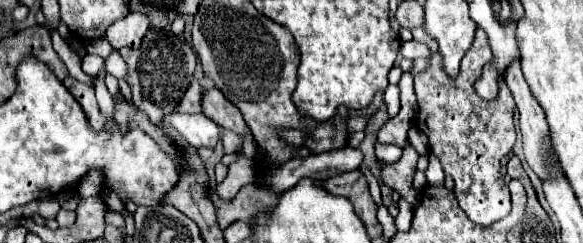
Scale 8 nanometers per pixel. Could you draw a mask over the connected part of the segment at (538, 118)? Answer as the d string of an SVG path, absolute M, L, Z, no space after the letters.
M519 60L509 64L509 68L505 70L505 82L507 82L507 86L517 102L517 110L521 114L519 128L521 128L521 136L523 136L525 160L537 176L547 178L547 168L543 162L543 140L549 140L549 128L547 128L543 108L537 104L527 80L523 78Z

